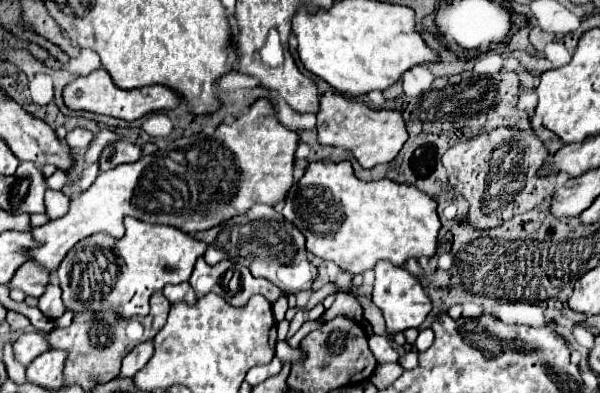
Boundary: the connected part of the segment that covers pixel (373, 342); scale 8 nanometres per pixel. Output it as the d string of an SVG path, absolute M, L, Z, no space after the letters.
M386 336L370 338L368 344L378 364L384 364L384 362L396 362L396 360L398 360L398 354L394 354L394 348L390 346L390 342L388 342Z

